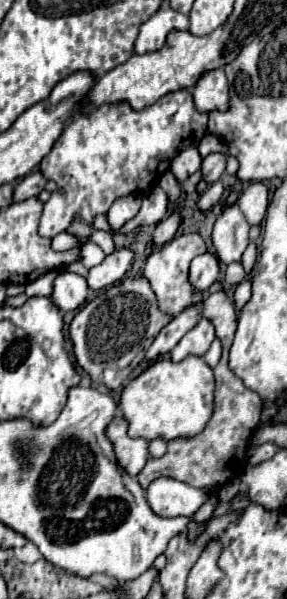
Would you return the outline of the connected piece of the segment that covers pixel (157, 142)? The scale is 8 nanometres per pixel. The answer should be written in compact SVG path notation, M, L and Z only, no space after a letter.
M188 90L172 92L164 98L160 98L154 106L148 106L140 112L134 112L128 108L128 104L116 104L116 106L100 106L92 108L84 114L76 114L74 122L68 124L52 150L44 156L40 162L40 172L48 178L54 180L60 188L64 188L64 194L52 192L50 200L44 204L44 212L40 218L40 236L54 238L56 234L64 232L68 224L72 222L74 216L80 214L82 220L90 222L94 220L96 214L106 214L112 206L114 200L126 194L146 194L150 192L160 176L168 170L172 158L182 150L188 148L190 144L198 144L206 132L208 132L208 114L200 114L194 106L192 94Z

